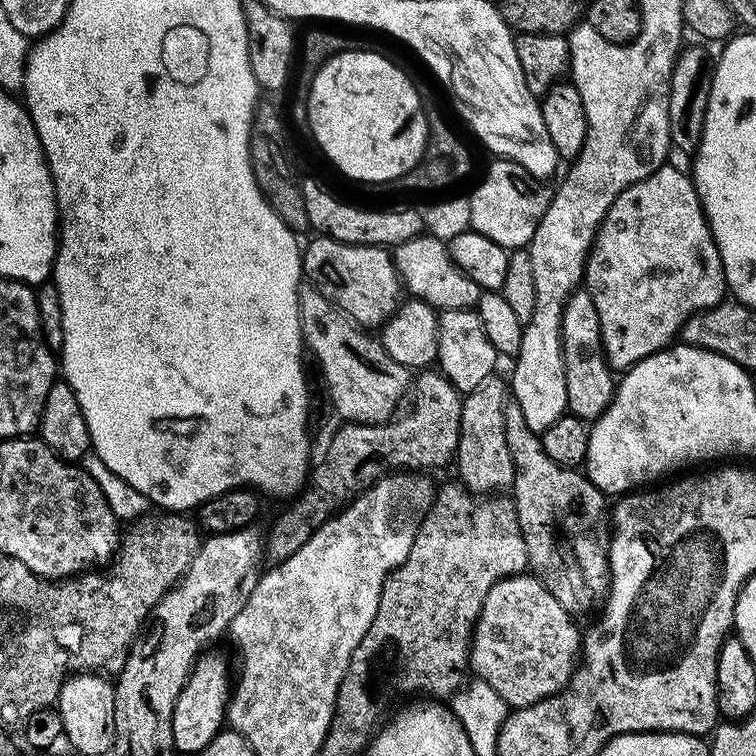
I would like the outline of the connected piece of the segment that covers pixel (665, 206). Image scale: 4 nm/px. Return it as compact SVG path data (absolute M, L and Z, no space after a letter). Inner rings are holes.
M671 166L659 168L646 179L639 180L636 184L631 184L614 200L614 205L610 206L610 210L607 211L606 218L603 219L593 240L592 251L588 255L588 262L585 268L584 284L595 303L595 309L598 310L598 322L600 323L600 333L604 343L604 356L608 359L609 366L614 370L630 369L640 360L646 359L647 356L653 356L655 352L660 352L663 348L669 347L679 337L681 326L695 312L712 308L715 304L719 304L721 300L725 299L726 285L724 283L722 258L718 254L718 246L712 237L708 219L704 217L704 207L700 205L696 188L692 185L691 175L687 171L679 172L678 169L671 168Z

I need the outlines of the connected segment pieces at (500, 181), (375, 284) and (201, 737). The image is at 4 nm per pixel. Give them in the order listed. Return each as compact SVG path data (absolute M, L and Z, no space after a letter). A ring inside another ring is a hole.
M496 158L484 172L480 185L470 192L470 228L478 234L486 234L490 242L498 242L498 246L513 250L527 249L534 238L534 230L546 214L546 206L552 200L549 185L536 176L532 176L518 162Z
M319 234L313 237L313 240L309 244L305 243L302 248L307 283L317 288L332 305L361 329L376 330L383 326L402 303L402 285L400 275L396 272L396 264L392 261L392 252L387 247L374 244L347 244Z
M201 654L196 659L196 665L188 676L186 686L182 686L182 694L178 694L178 702L174 702L172 747L180 754L194 754L202 750L216 737L216 733L221 731L226 720L230 699L228 668L218 657L208 655Z

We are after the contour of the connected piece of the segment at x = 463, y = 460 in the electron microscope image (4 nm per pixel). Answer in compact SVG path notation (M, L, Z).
M493 374L474 391L463 397L464 409L460 419L460 441L456 447L454 465L460 471L459 483L473 494L500 494L514 479L512 459L506 446L504 405L510 396L510 388L500 374Z

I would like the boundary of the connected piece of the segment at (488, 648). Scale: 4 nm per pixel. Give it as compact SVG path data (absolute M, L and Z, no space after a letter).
M535 575L499 580L486 594L472 629L470 668L475 679L489 683L512 710L557 696L572 681L582 656L582 632L572 620L573 613L567 612Z

